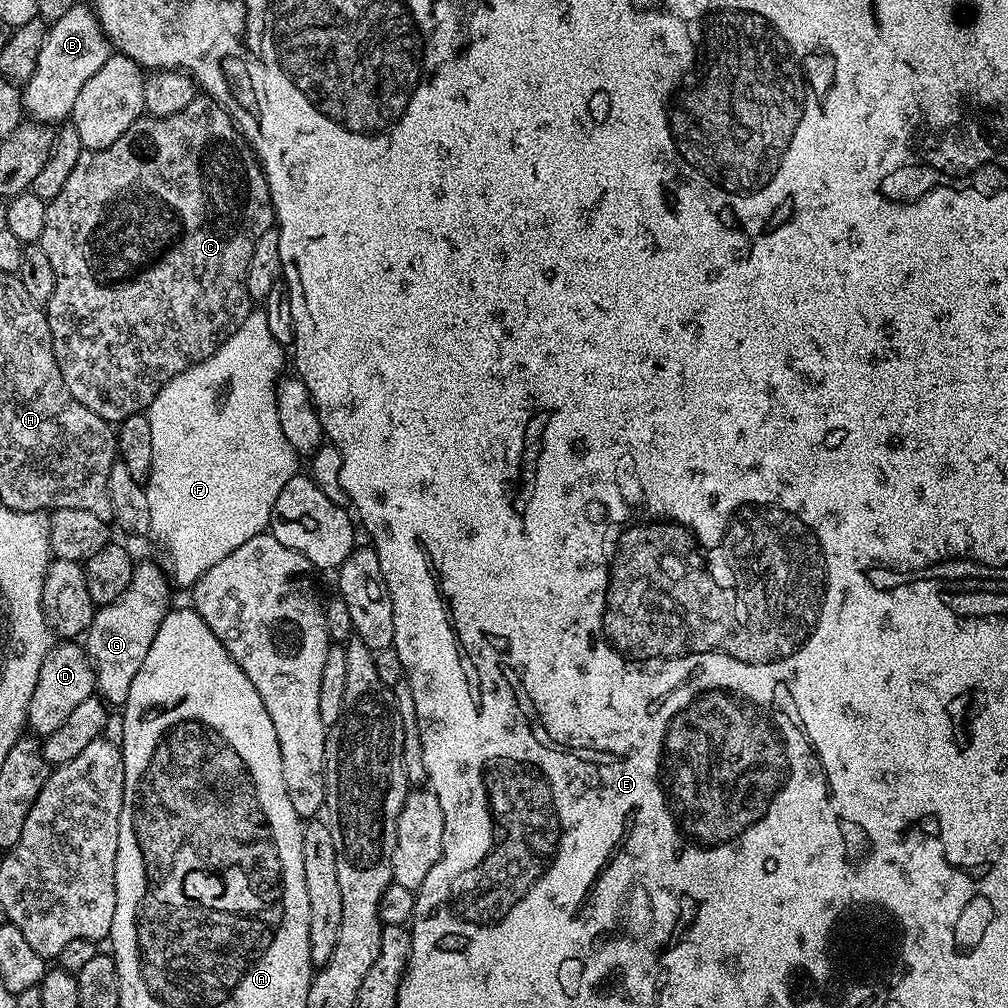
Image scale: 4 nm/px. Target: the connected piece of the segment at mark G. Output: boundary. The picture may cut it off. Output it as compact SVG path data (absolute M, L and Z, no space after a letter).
M144 560L132 569L130 586L114 602L99 605L93 611L92 625L87 630L86 651L96 669L96 692L109 705L122 706L130 694L130 682L134 674L142 670L146 654L150 651L150 642L158 634L162 618L170 611L168 604L170 580L159 563L151 564Z

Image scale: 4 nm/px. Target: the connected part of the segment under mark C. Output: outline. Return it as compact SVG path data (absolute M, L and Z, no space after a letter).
M197 94L185 109L178 110L177 113L169 116L145 114L132 123L130 130L126 130L126 134L122 134L122 138L118 138L118 142L114 142L102 150L84 151L74 165L74 171L70 174L70 179L66 181L66 186L62 186L61 192L54 199L47 201L47 206L46 226L42 226L42 234L38 243L42 246L42 250L46 250L46 258L50 258L50 266L54 266L54 278L56 279L54 294L50 294L46 305L54 358L58 362L58 370L62 370L62 378L64 379L66 390L70 390L70 394L74 394L74 398L78 398L78 402L82 402L82 406L86 406L86 410L94 410L94 414L98 414L98 418L109 422L119 422L143 413L148 405L151 404L152 399L160 393L162 386L166 382L170 382L175 376L185 372L187 368L192 368L195 364L200 364L203 360L215 354L235 334L238 326L248 316L248 313L253 311L254 302L250 299L246 290L246 270L250 266L250 254L254 254L254 242L258 242L258 238L262 238L262 234L273 227L272 199L270 198L268 183L264 177L263 170L260 168L260 162L257 160L255 152L252 151L247 139L242 135L237 121L229 116L228 111L217 104L213 97L207 94Z

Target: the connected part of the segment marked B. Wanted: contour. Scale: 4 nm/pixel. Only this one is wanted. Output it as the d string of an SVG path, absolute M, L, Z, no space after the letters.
M76 3L66 10L66 14L62 14L62 18L51 21L44 33L34 74L22 88L25 113L36 122L67 121L78 99L78 90L82 90L82 86L86 86L86 82L98 74L109 54L108 37L100 29L100 19L96 17L95 11L87 3Z

